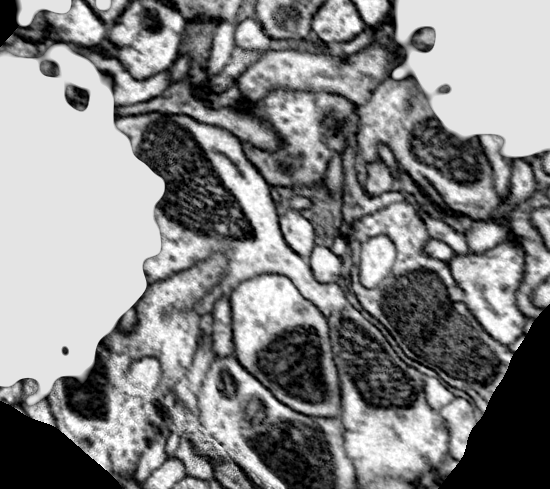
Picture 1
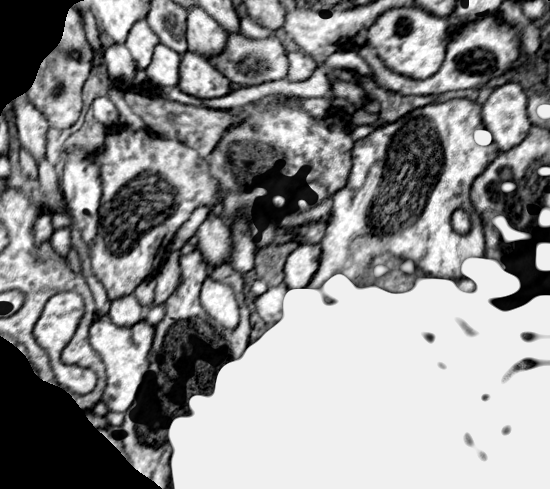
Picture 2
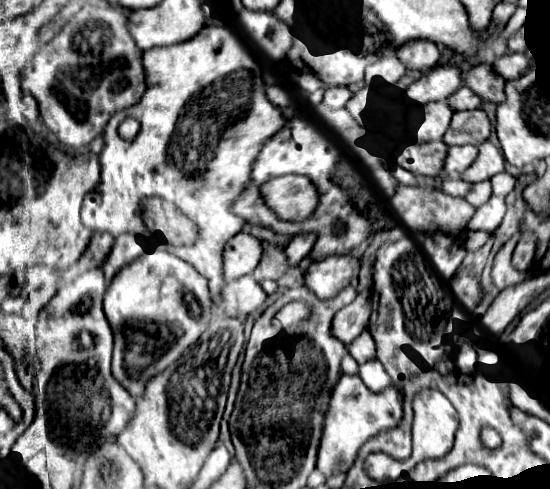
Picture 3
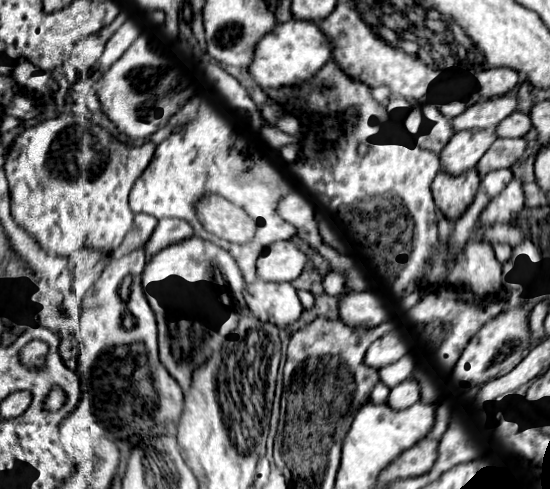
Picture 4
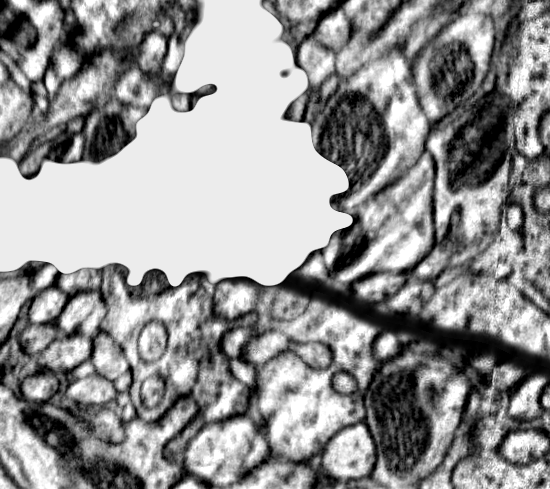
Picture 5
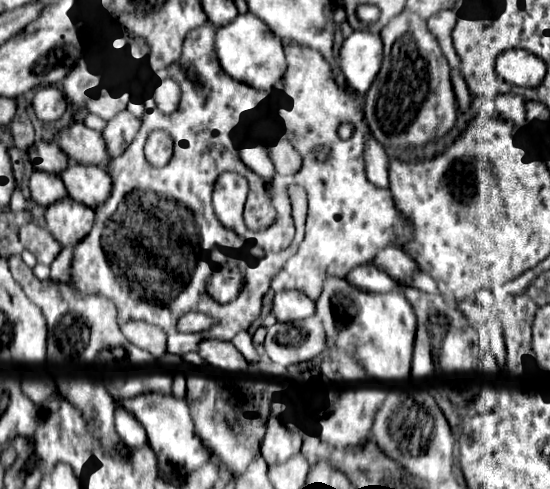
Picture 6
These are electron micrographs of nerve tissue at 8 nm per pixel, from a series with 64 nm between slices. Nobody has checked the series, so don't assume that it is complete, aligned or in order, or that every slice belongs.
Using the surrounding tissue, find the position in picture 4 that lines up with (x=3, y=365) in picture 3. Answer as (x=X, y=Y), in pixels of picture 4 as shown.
(x=46, y=346)

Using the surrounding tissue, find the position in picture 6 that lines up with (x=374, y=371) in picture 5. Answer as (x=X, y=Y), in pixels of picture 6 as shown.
(x=373, y=141)

